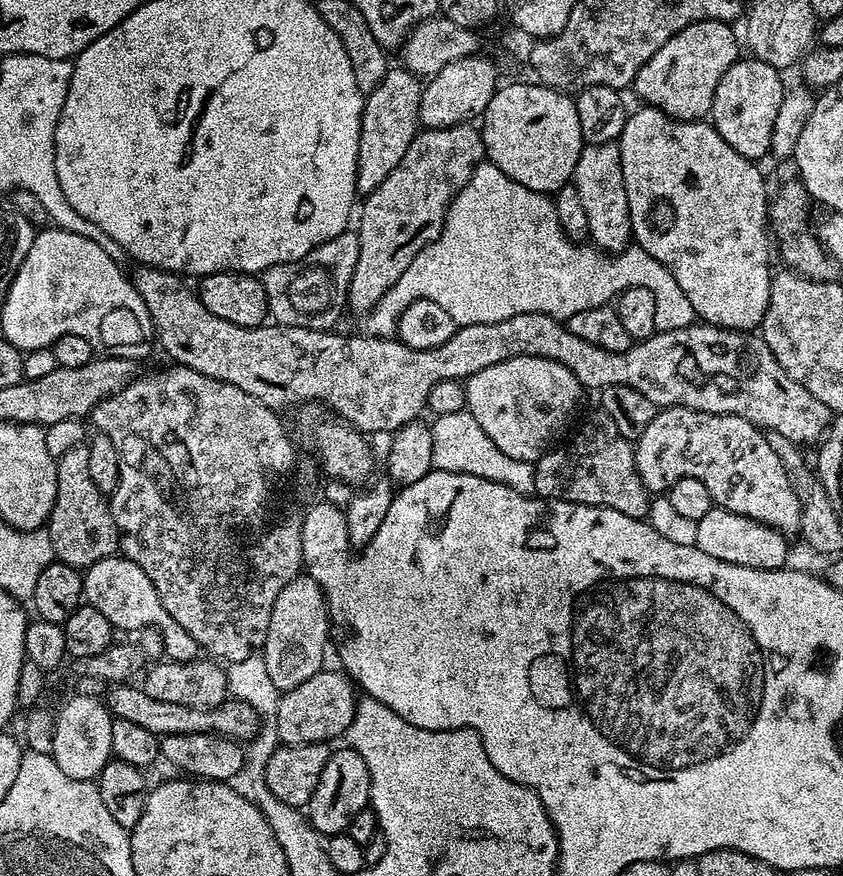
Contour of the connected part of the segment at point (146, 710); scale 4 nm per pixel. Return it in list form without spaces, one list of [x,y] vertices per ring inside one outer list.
[[[120,682],[113,687],[116,689],[112,693],[107,693],[106,703],[109,711],[115,719],[134,722],[136,725],[142,726],[145,730],[150,730],[150,734],[161,738],[170,734],[202,734],[203,732],[213,732],[215,736],[229,736],[232,740],[247,742],[262,727],[261,713],[256,712],[254,706],[250,706],[242,700],[229,698],[223,704],[218,705],[217,708],[191,708],[190,706],[178,706],[174,702],[158,702],[158,698],[150,698],[150,694],[146,694],[143,687],[136,686],[136,688],[131,688],[131,686],[131,683]]]

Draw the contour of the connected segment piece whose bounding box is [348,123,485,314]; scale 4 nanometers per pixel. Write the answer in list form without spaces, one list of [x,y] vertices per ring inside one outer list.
[[[467,123],[417,131],[410,142],[410,150],[402,154],[402,162],[386,174],[386,182],[363,197],[358,208],[358,266],[348,291],[351,311],[359,314],[371,312],[390,286],[406,274],[406,266],[410,266],[421,250],[442,234],[448,205],[462,186],[470,182],[472,171],[485,159],[481,129],[472,127],[476,126]]]

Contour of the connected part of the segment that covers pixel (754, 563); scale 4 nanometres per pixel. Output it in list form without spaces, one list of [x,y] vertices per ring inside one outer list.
[[[713,506],[701,520],[696,521],[696,525],[698,526],[698,538],[695,545],[699,551],[710,554],[710,558],[718,558],[727,564],[737,564],[747,568],[761,568],[767,572],[785,567],[789,563],[789,541],[784,533],[762,522],[739,516],[725,508]]]

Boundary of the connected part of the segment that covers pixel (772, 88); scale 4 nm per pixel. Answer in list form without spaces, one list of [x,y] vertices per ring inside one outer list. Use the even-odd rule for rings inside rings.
[[[741,58],[730,66],[730,70],[726,70],[726,74],[722,74],[722,82],[718,82],[718,90],[714,90],[710,123],[716,133],[747,160],[760,162],[764,155],[767,157],[771,153],[770,134],[774,134],[778,106],[782,106],[786,91],[780,76],[781,69],[766,62]]]

